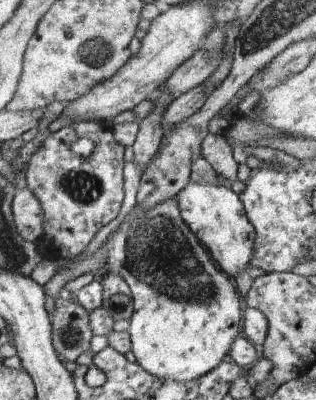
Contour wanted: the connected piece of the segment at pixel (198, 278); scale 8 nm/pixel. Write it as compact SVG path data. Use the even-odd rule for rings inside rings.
M174 196L174 198L170 198L170 200L164 200L162 204L156 204L156 208L150 208L150 210L146 210L146 212L138 208L138 206L140 206L140 204L132 208L132 212L128 212L128 216L122 220L119 228L105 240L106 244L108 244L108 256L106 256L106 266L104 266L103 271L99 273L99 276L108 276L108 274L114 272L114 274L118 274L120 278L124 278L130 285L135 299L135 311L130 320L128 331L131 334L131 342L133 344L132 352L135 355L136 361L142 365L142 368L145 368L154 376L158 376L164 380L190 382L190 380L196 380L196 378L200 378L200 376L207 375L215 368L218 368L220 362L229 359L232 346L234 346L236 338L242 334L242 328L244 328L246 307L244 298L240 296L233 277L230 277L227 273L218 270L218 268L214 266L214 262L212 262L213 258L208 256L208 252L206 252L206 248L202 246L201 240L184 220L181 214L178 196Z

